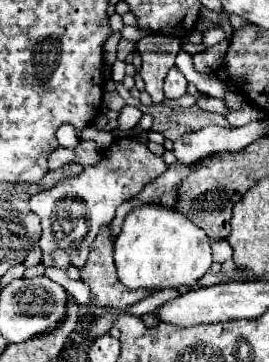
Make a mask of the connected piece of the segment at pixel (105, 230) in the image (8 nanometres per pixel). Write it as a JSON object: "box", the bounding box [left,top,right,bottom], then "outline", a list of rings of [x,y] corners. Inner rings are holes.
{"box":[80,226,156,310],"outline":[[[102,226],[98,236],[94,238],[92,246],[90,246],[90,254],[88,254],[88,260],[86,264],[80,268],[80,280],[90,288],[90,298],[92,302],[88,306],[84,306],[84,310],[96,310],[96,308],[106,308],[106,306],[116,306],[116,308],[126,308],[130,304],[136,304],[140,302],[142,298],[148,298],[152,296],[156,290],[130,290],[126,286],[122,286],[114,274],[114,258],[112,258],[112,230],[110,226]]]}

